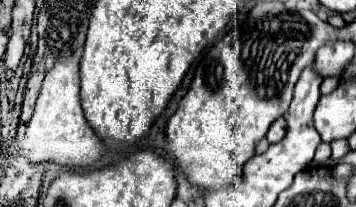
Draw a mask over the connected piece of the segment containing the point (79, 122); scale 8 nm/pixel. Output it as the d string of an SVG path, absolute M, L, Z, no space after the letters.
M66 58L58 60L54 68L46 74L40 96L36 100L36 110L32 120L28 122L22 154L32 164L40 162L54 162L70 170L86 170L96 160L100 160L104 144L94 136L92 128L88 126L82 106L80 106L80 72L78 60Z

